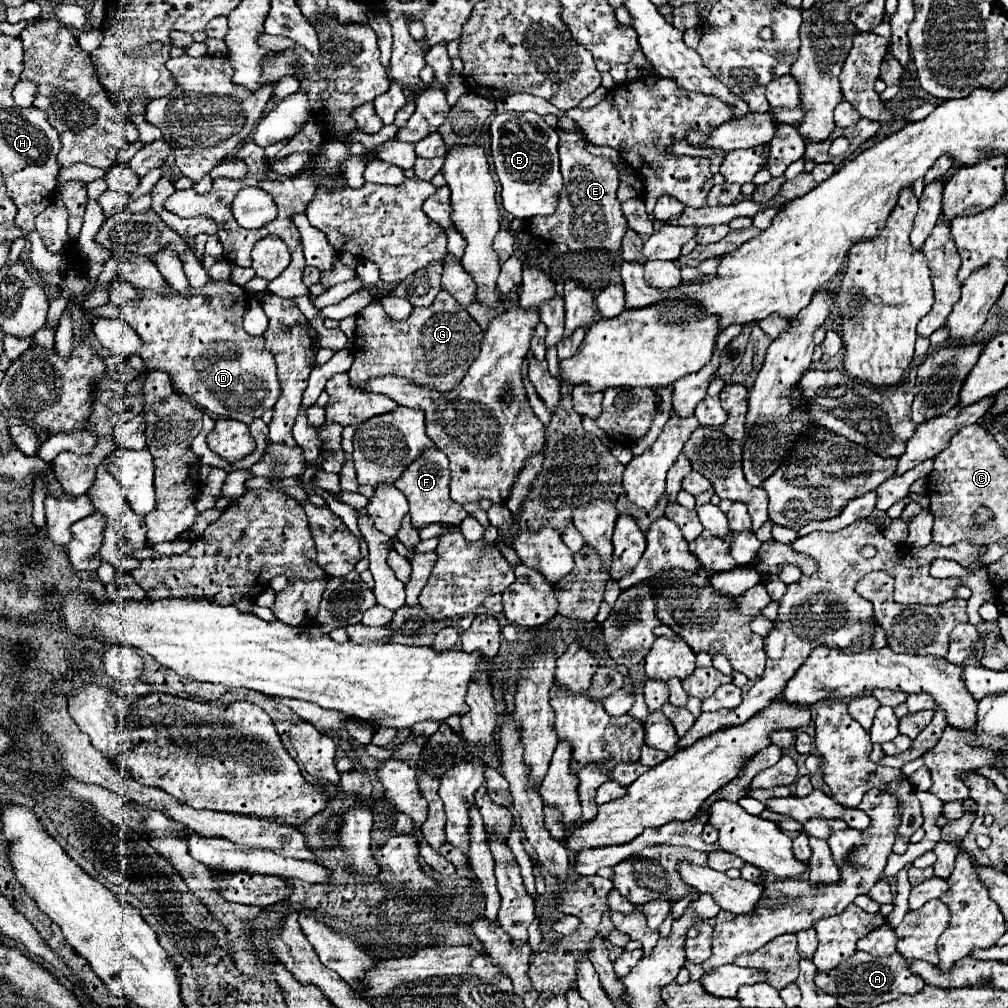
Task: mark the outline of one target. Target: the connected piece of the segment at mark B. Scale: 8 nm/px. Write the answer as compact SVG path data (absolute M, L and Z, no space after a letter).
M504 112L490 122L494 170L502 184L502 206L516 218L552 214L562 190L558 164L558 134L536 112Z

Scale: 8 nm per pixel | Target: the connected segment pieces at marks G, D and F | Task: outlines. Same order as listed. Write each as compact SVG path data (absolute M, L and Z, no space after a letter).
M444 290L428 308L414 308L412 314L402 322L388 322L382 306L370 304L356 320L356 336L352 342L352 368L348 370L350 382L366 384L378 376L394 374L410 380L412 384L430 390L450 390L458 386L464 374L474 362L482 330L476 320L450 298Z
M210 280L202 290L190 288L190 298L174 294L174 290L170 290L170 298L158 298L158 294L150 294L150 290L138 292L136 304L124 304L122 312L126 322L142 340L140 356L146 364L146 370L168 372L174 390L182 398L196 402L196 406L206 408L216 416L234 418L250 424L254 418L260 418L266 410L274 408L280 396L280 386L274 370L274 358L264 348L262 336L250 336L242 328L242 314L246 310L246 302L248 294L244 288L232 282Z
M438 448L426 450L426 454L422 454L422 458L414 460L412 466L406 470L406 474L402 474L402 478L394 484L406 496L406 500L410 504L412 526L416 530L422 528L422 526L428 526L432 522L458 526L468 516L468 512L450 498L450 486L448 484L450 484L448 458Z

